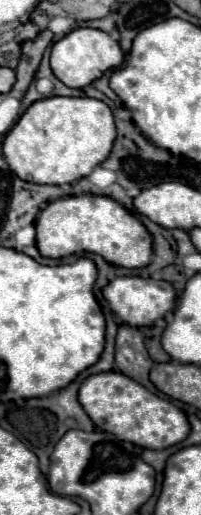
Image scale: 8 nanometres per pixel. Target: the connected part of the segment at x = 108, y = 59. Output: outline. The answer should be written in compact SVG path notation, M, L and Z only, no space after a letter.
M80 27L62 37L60 41L54 43L52 55L50 55L50 65L54 75L72 89L82 89L96 79L100 79L106 71L112 67L120 67L124 61L124 55L120 51L120 45L104 31L100 29L90 29L90 27Z

